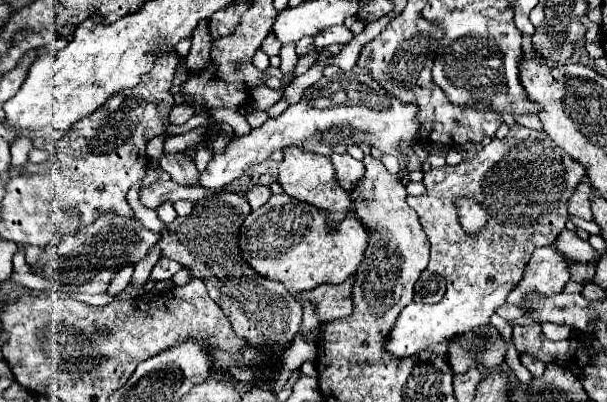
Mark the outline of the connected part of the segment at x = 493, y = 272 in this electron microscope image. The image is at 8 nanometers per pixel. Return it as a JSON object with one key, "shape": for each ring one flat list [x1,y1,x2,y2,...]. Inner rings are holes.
{"shape":[[514,124,506,138,492,138,488,146,484,146,474,160,460,162,456,166,432,168,424,174,426,194,408,196,406,202,418,212,422,228,430,240,430,262,428,270,438,272,446,278,446,294,438,304,410,304,398,316,398,324,394,324,394,334,390,338,388,350,394,356,410,356,418,354,422,346,430,346,442,342,444,338,452,338,456,334,466,334,490,322,490,316,498,306,506,302,506,294,522,280,522,270,530,260,530,254,542,246,554,243,558,235,565,229,568,216,568,200,574,194,576,186,586,178,586,168,570,158,544,130,530,130,520,124],[472,198,484,206,488,212,488,222,484,230,476,236,468,236,458,220,456,200]]}

